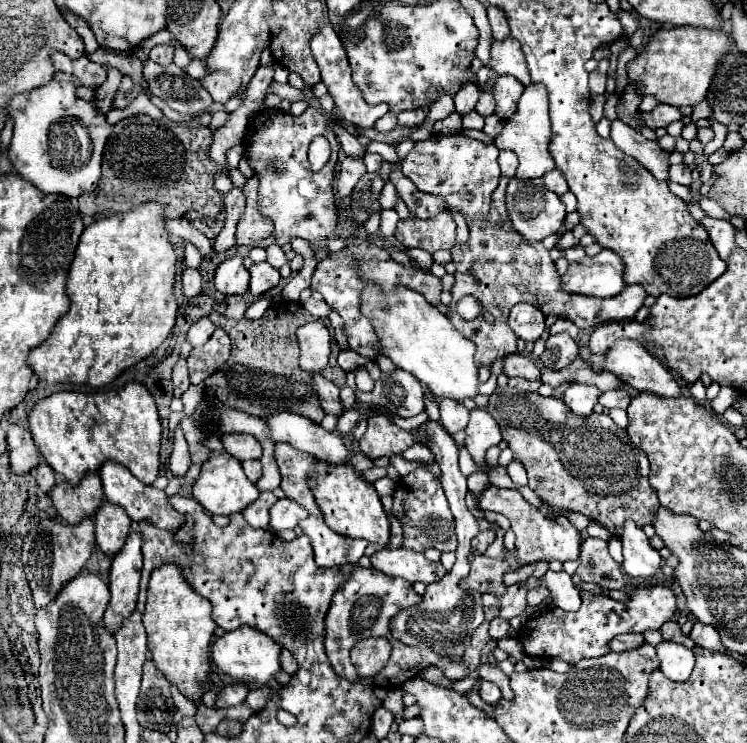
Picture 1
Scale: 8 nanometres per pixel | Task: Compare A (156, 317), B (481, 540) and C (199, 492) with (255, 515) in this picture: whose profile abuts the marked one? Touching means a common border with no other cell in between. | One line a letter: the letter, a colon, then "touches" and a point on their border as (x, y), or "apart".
A: apart
B: apart
C: touches (251, 501)

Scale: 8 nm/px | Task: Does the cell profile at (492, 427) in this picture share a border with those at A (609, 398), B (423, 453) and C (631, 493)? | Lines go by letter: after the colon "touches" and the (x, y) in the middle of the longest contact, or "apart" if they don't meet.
A: apart
B: apart
C: touches (496, 421)

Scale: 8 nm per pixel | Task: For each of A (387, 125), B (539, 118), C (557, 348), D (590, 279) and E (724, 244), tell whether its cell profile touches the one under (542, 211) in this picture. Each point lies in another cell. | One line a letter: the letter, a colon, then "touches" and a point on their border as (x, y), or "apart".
A: apart
B: touches (527, 179)
C: apart
D: apart
E: apart

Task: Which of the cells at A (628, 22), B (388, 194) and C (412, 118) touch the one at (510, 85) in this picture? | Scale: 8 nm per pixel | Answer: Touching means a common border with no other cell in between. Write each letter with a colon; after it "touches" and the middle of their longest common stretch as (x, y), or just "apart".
A: apart
B: apart
C: apart

